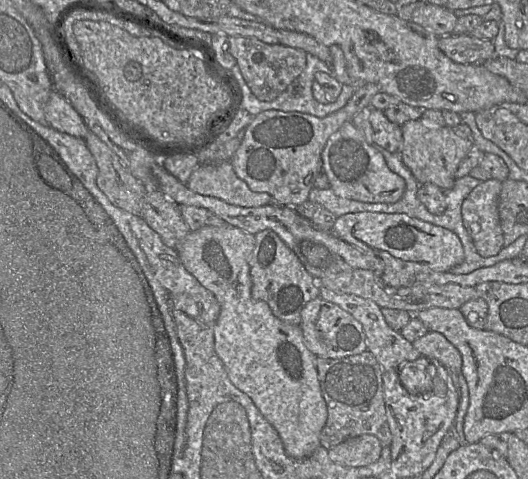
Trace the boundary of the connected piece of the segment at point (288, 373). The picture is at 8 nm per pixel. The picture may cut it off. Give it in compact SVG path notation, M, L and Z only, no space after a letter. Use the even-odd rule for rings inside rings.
M225 224L190 231L176 250L186 270L215 296L220 305L214 345L230 381L252 399L265 419L276 429L287 455L301 460L310 457L321 446L320 434L328 417L316 367L317 356L306 347L300 326L284 323L274 316L267 303L252 298L249 259L255 244L255 235Z

